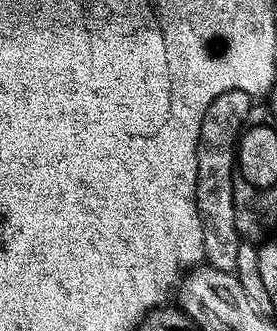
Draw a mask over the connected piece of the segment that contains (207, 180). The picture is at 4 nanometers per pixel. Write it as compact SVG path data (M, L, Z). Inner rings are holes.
M227 91L207 107L203 123L199 127L197 144L197 182L195 199L203 223L204 264L211 269L234 272L239 247L243 242L235 227L235 203L233 202L233 174L237 164L237 138L246 128L249 117L250 94L243 91Z

